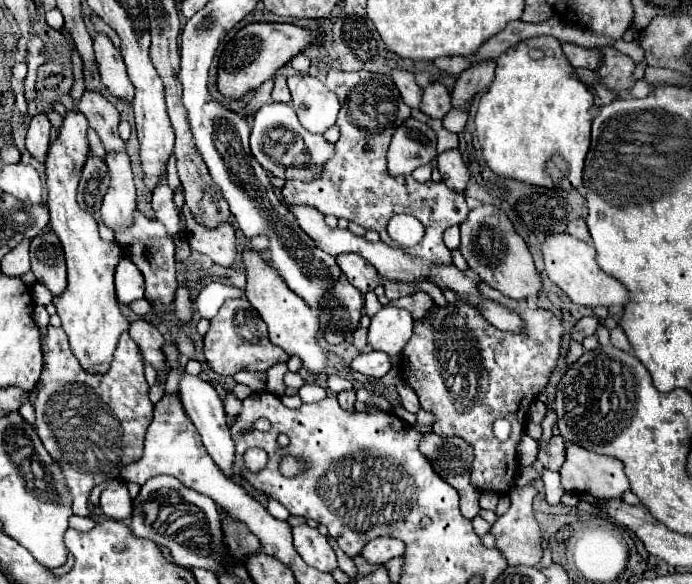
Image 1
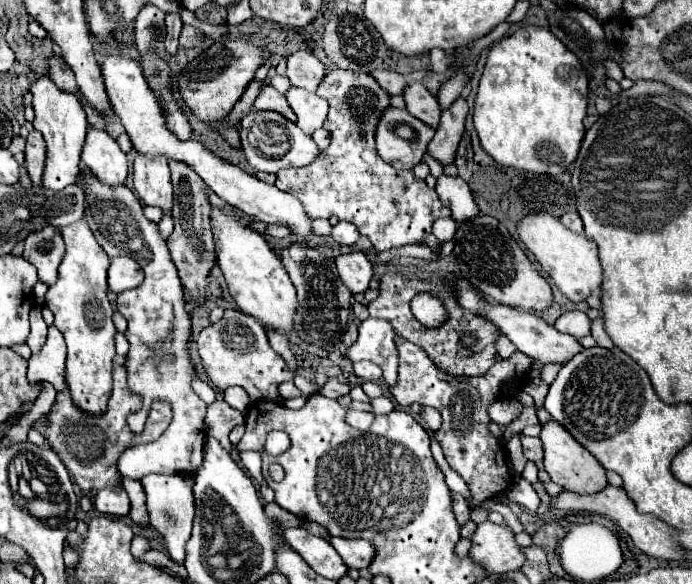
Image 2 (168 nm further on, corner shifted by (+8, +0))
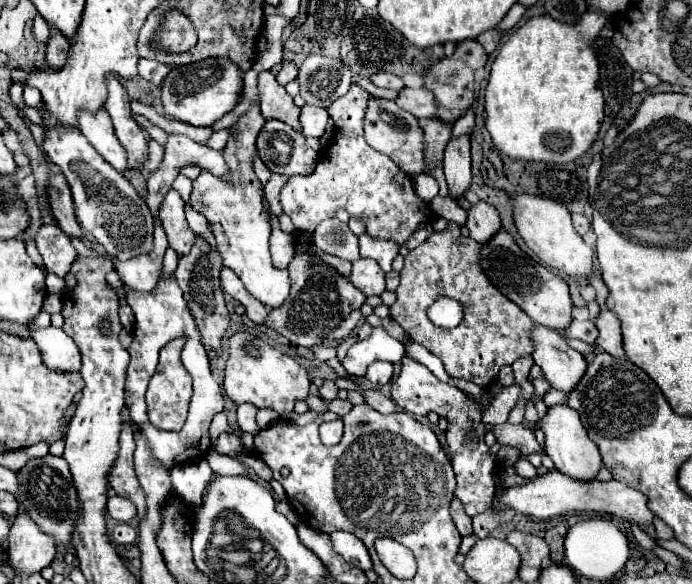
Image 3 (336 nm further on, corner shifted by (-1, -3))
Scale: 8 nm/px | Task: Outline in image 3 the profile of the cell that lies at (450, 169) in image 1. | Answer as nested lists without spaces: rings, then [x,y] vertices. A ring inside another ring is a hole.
[[[483,201],[469,207],[465,225],[469,229],[469,237],[475,239],[477,243],[487,243],[495,235],[495,231],[501,229],[497,209]]]

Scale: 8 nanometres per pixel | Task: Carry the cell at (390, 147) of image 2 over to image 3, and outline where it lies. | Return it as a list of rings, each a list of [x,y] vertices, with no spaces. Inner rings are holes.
[[[377,97],[369,101],[367,115],[365,115],[365,139],[375,151],[391,157],[409,177],[417,177],[419,173],[425,171],[423,129],[419,127],[415,115],[399,109],[395,101],[377,99]]]

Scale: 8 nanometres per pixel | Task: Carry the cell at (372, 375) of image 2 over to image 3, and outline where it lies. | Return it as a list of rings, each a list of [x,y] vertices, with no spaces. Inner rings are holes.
[[[375,361],[369,369],[367,369],[367,375],[365,375],[375,387],[381,387],[381,385],[387,385],[393,377],[393,365],[387,363],[387,361]]]

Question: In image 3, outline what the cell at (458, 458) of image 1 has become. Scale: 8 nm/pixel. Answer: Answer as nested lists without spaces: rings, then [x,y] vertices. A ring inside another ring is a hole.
[[[457,499],[451,501],[451,517],[459,529],[461,535],[471,535],[473,527],[471,527],[471,517],[463,511],[463,503],[459,503]]]

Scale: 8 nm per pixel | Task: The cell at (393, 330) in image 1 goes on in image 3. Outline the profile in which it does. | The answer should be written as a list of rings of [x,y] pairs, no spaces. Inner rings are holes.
[[[373,327],[367,339],[357,341],[347,351],[347,357],[341,361],[341,365],[349,375],[363,377],[371,363],[389,361],[395,365],[401,361],[403,355],[405,355],[405,347],[401,341],[393,339],[383,327]]]

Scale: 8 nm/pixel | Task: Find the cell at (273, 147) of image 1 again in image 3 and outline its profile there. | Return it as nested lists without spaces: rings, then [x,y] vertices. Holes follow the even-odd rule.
[[[275,119],[265,121],[263,129],[259,131],[259,135],[257,135],[257,153],[263,159],[263,163],[269,167],[269,171],[281,173],[281,175],[287,175],[287,177],[291,177],[291,175],[309,175],[315,169],[317,159],[319,159],[319,153],[313,151],[305,143],[305,137],[299,131],[295,131],[287,123],[275,121]]]

